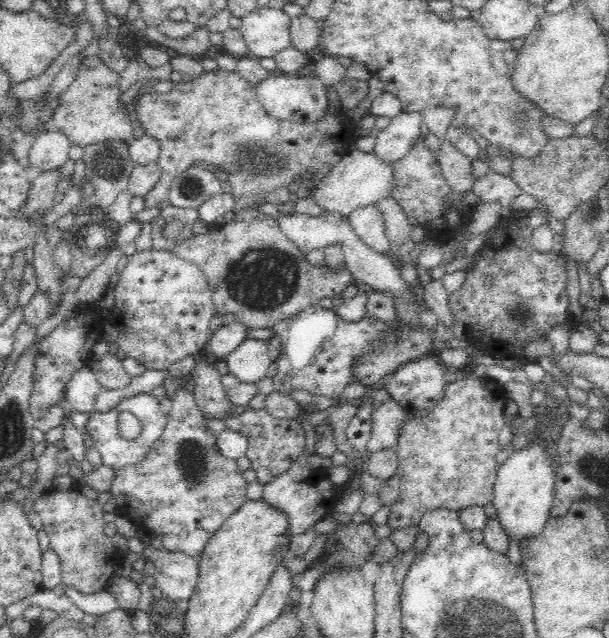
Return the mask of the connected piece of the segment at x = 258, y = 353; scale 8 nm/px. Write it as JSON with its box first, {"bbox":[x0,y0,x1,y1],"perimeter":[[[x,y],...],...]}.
{"bbox":[224,339,273,384],"perimeter":[[[244,339],[236,350],[224,357],[229,373],[241,382],[256,384],[266,377],[273,360],[268,355],[267,341]]]}

